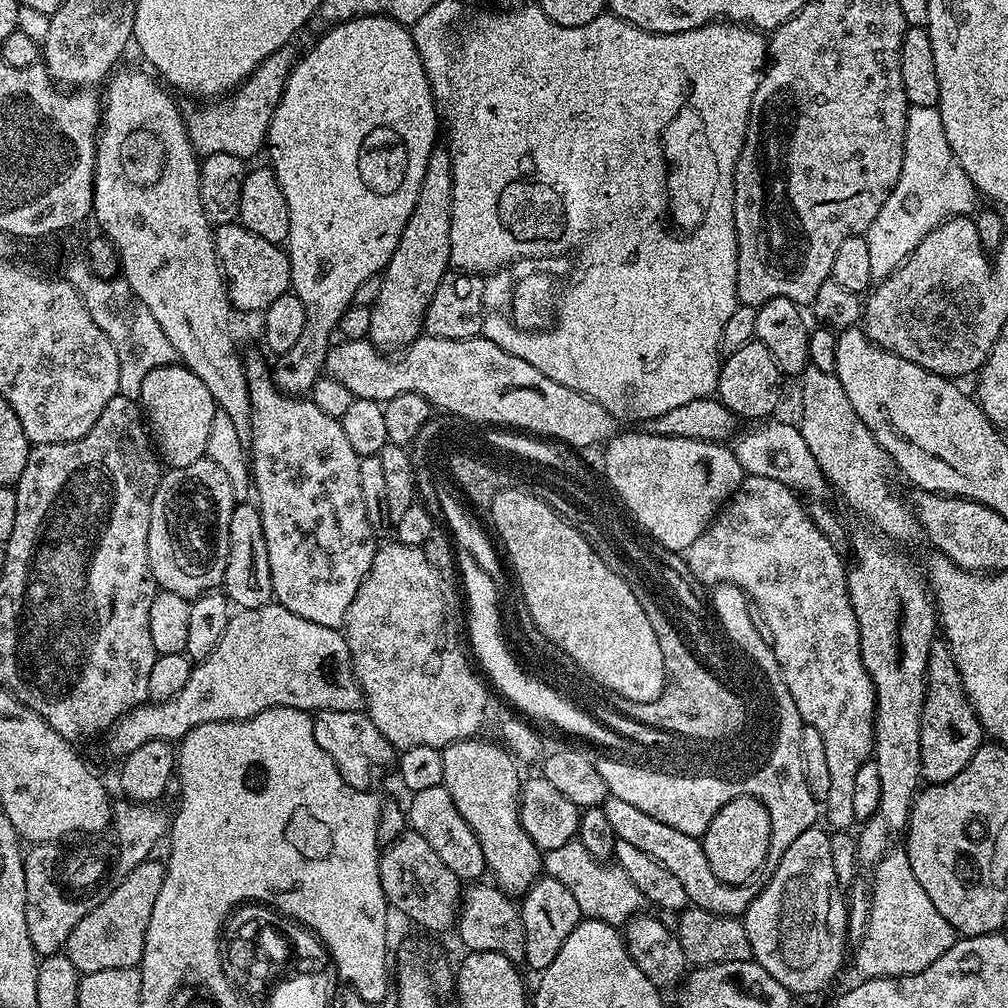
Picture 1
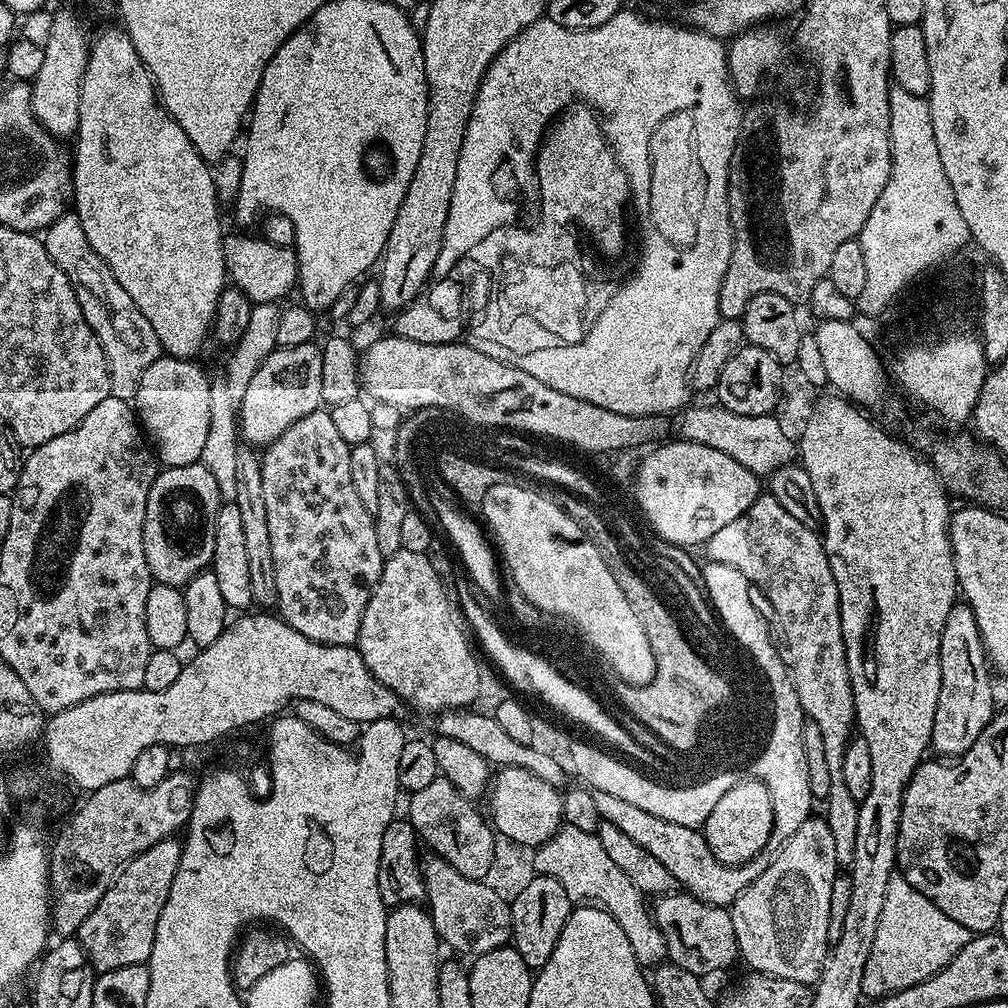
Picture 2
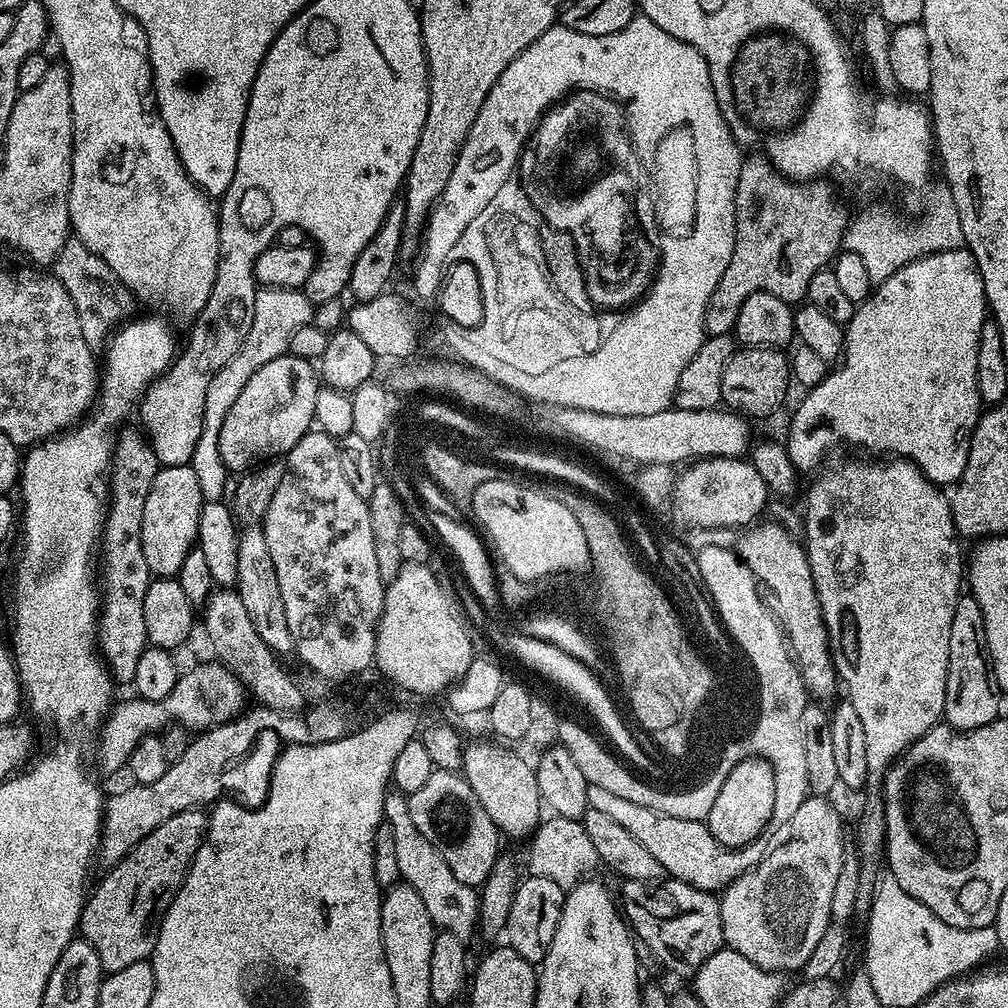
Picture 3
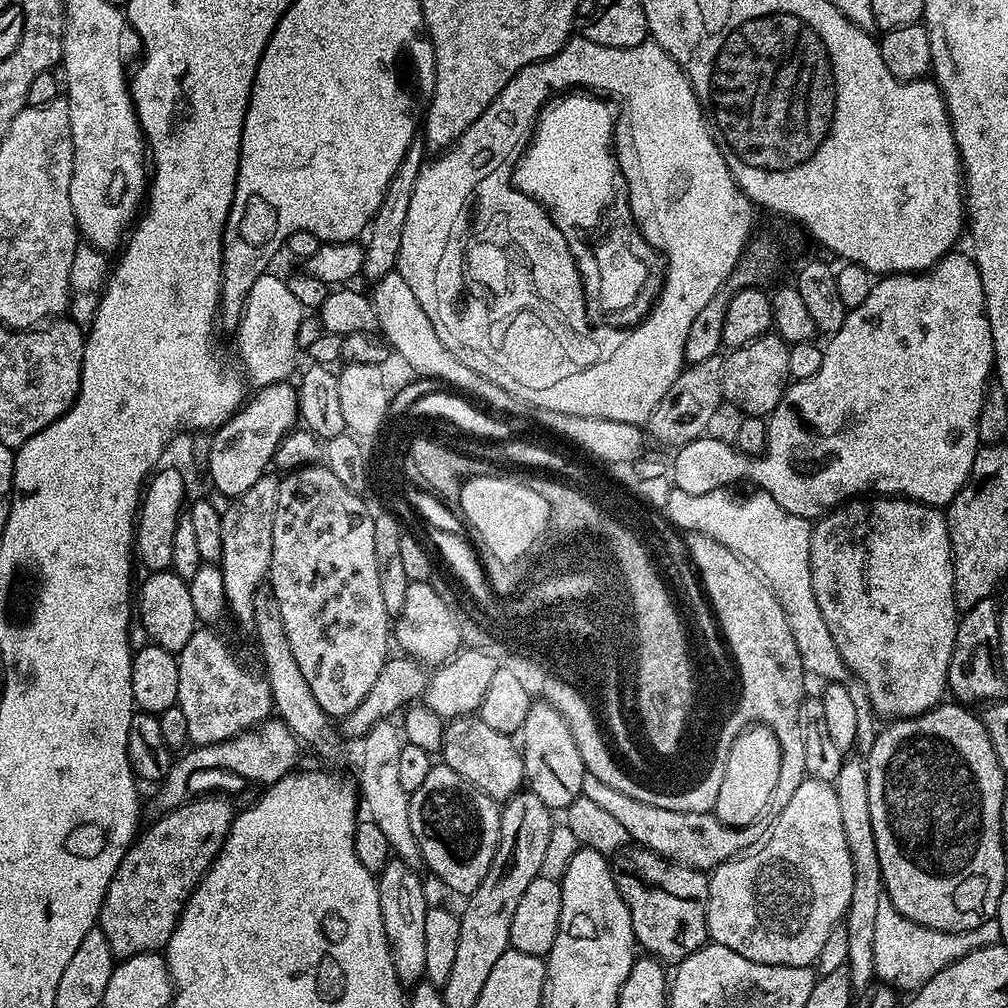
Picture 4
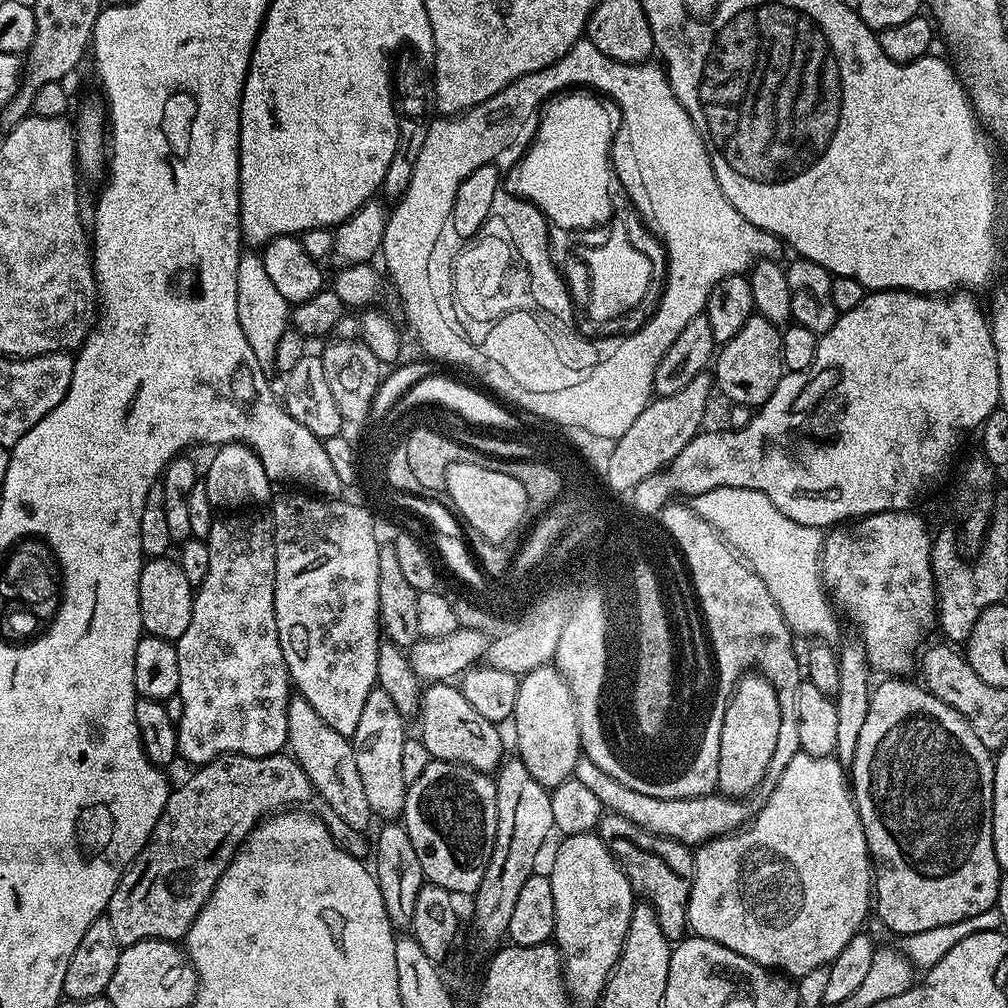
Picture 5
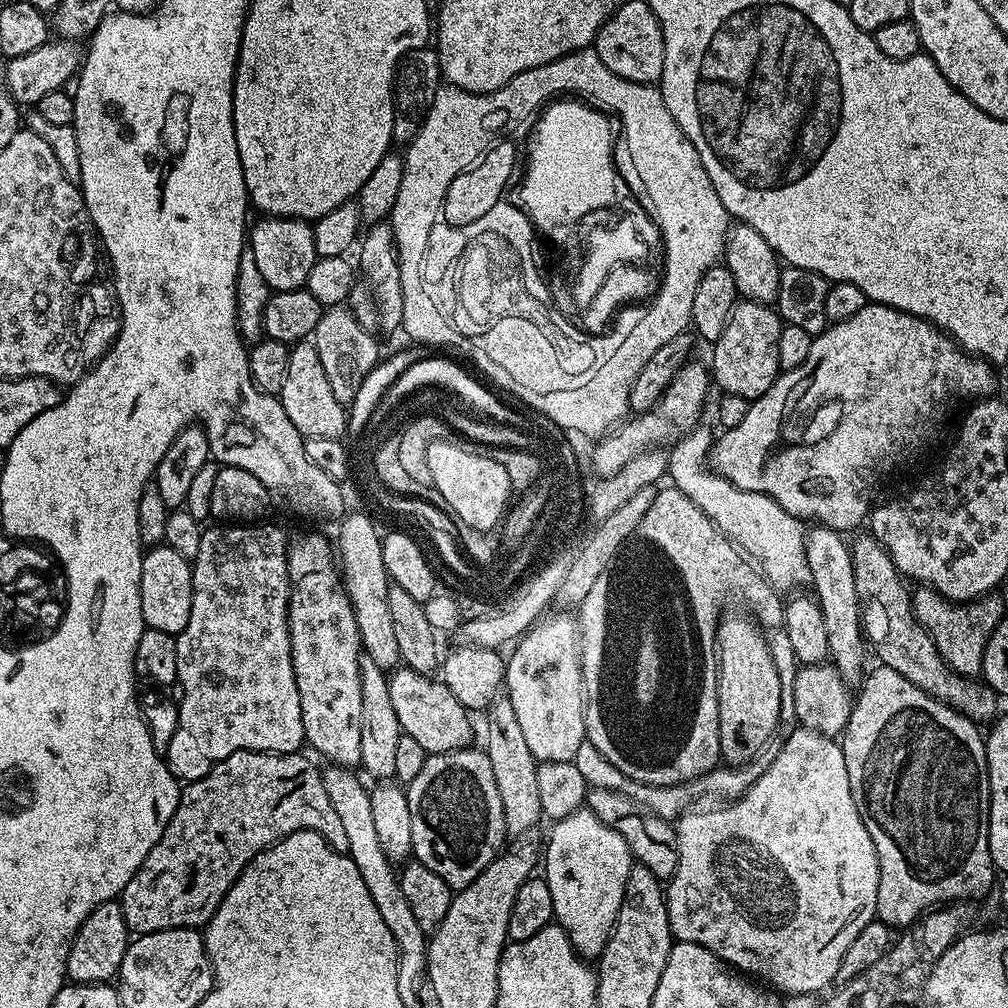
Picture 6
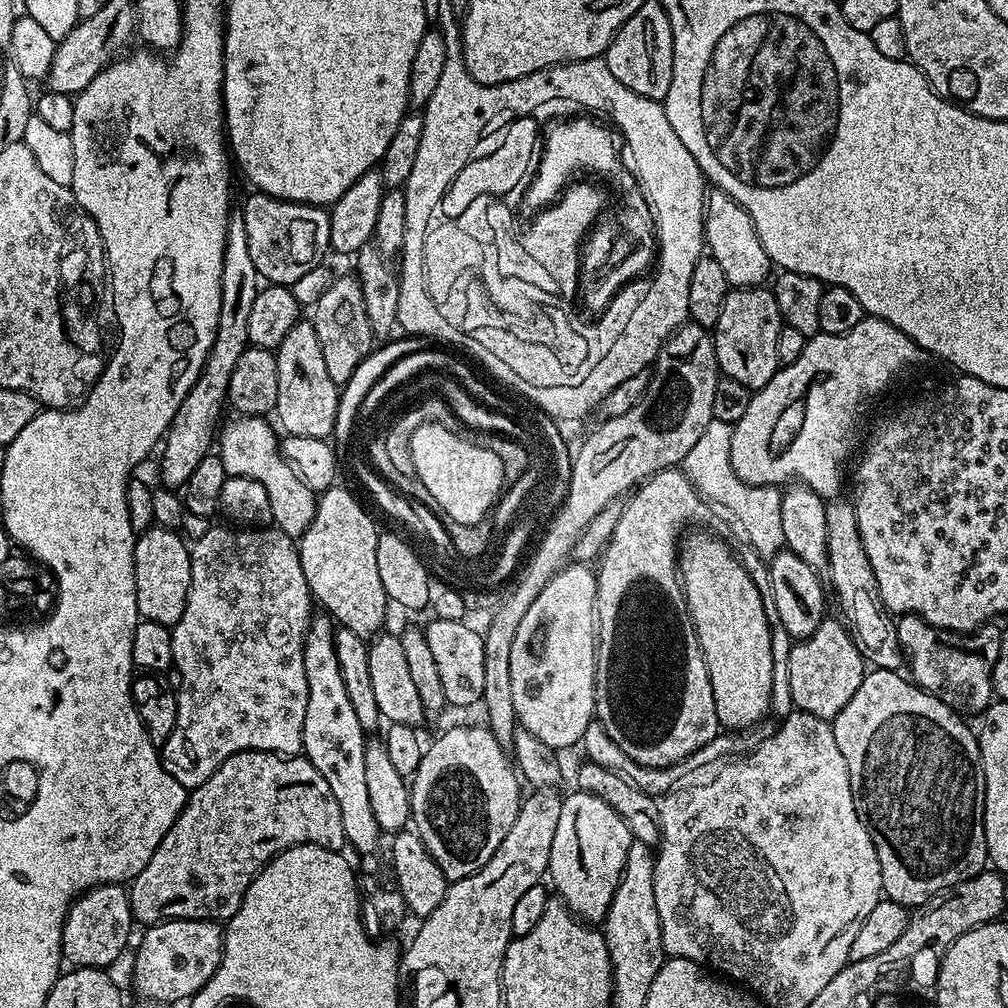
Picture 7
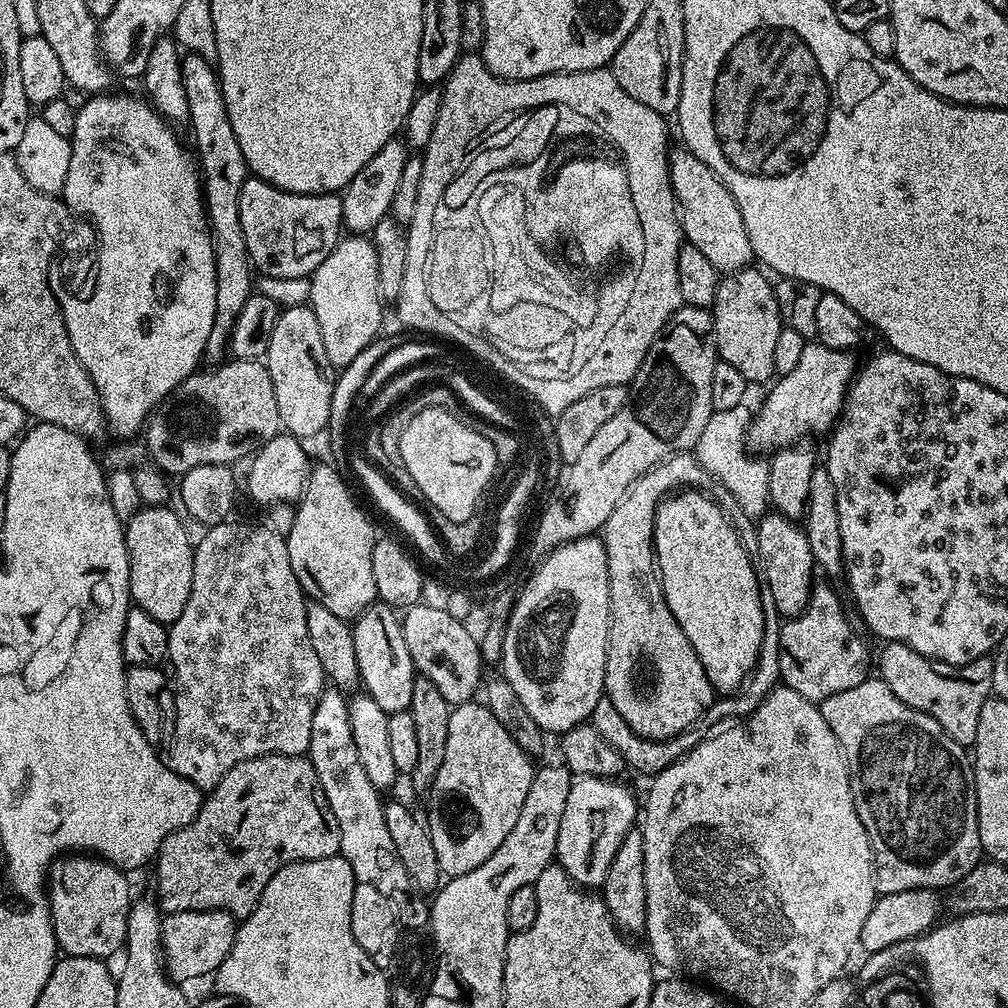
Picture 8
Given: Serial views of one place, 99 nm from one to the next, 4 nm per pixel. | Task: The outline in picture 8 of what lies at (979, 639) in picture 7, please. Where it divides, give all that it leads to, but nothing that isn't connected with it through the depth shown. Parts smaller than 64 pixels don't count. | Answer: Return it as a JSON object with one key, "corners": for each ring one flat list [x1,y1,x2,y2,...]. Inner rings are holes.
{"corners":[[890,640,881,648,884,649,880,652,879,679,884,680,886,686,890,686,890,690,894,690,894,694,898,694,898,698,902,702,906,702,906,706,930,714,930,718,934,718,942,726,942,730,946,730,946,734,950,734,950,738,954,738,954,742,965,746,975,745,978,734,978,718,982,718,982,706,986,706,986,702,992,696,991,659,975,660,969,664,957,666,918,654,913,648,902,642]]}

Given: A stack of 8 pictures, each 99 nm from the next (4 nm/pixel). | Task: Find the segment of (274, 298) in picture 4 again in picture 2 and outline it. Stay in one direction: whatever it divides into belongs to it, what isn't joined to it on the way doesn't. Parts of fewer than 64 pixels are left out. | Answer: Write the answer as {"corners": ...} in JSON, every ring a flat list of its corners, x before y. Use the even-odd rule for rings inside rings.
{"corners":[[257,304,251,307,247,328,243,336,233,347,234,351,227,364,222,380,212,383,211,390,211,418,210,430,207,432,206,444,203,446,201,463,211,471,218,482,220,496,223,501,235,501,237,494,237,475,235,473,235,459,237,458,238,428,234,419,238,414,238,405,245,396,246,388,251,378,257,373,259,366,270,353,277,348,277,330,279,309,273,304]]}

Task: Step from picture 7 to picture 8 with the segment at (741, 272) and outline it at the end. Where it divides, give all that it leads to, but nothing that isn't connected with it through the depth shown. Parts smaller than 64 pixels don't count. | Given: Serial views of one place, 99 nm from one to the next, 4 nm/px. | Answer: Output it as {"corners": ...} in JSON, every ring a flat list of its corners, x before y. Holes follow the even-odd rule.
{"corners":[[677,147,668,158,668,170,672,178,672,193,676,195,682,236,687,243,698,246,709,262,721,274,737,272,749,267,754,257,750,246,750,234,746,234,746,222,738,210,738,202,728,187,687,148]]}

